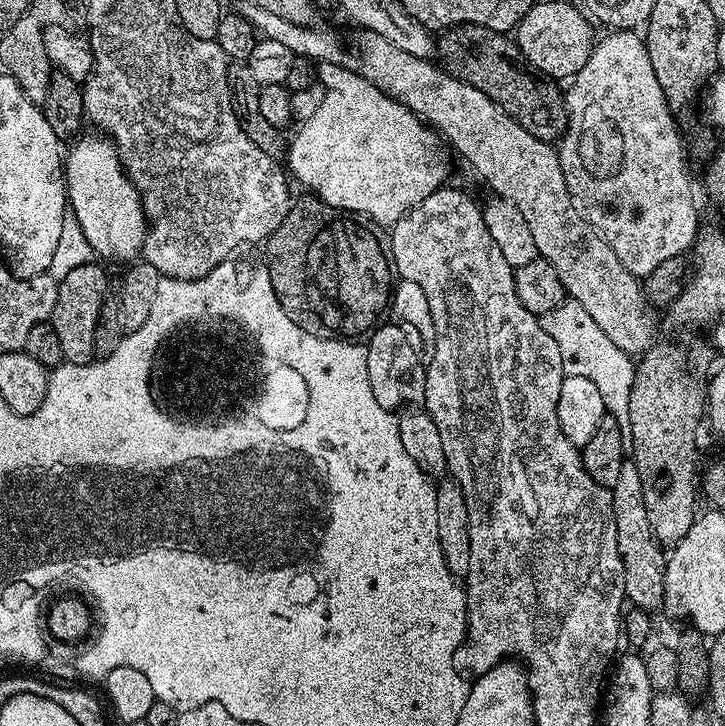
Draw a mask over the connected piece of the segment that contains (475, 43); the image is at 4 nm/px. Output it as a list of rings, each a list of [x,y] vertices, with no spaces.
[[[458,24],[454,28],[445,28],[439,33],[434,44],[434,52],[437,57],[440,55],[438,60],[444,71],[458,77],[462,82],[482,90],[482,94],[486,94],[486,98],[493,100],[507,116],[513,116],[521,126],[530,130],[530,134],[534,134],[534,138],[556,142],[564,135],[566,113],[561,89],[556,89],[559,87],[555,83],[545,82],[535,71],[525,67],[521,60],[520,49],[505,33],[495,32],[486,26],[477,24]]]

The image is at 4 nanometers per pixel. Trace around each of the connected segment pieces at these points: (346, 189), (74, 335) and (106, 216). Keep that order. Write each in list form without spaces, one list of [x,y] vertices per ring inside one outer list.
[[[321,63],[318,76],[324,87],[322,102],[313,116],[303,121],[296,137],[290,140],[286,148],[286,168],[293,177],[301,176],[306,183],[313,184],[319,199],[332,207],[381,226],[396,224],[411,208],[418,206],[418,202],[445,187],[448,156],[440,145],[441,137],[412,109],[393,100],[366,77],[339,64]]]
[[[93,262],[83,264],[56,285],[56,301],[50,317],[50,327],[54,330],[60,343],[60,355],[65,361],[73,364],[87,364],[93,359],[94,326],[98,326],[98,314],[102,310],[104,297],[109,295],[108,276]]]
[[[81,135],[75,141],[76,145],[72,149],[67,149],[66,163],[64,166],[64,178],[68,190],[70,210],[76,214],[75,219],[80,228],[84,231],[84,236],[92,243],[95,253],[105,256],[108,260],[128,260],[132,255],[141,251],[146,231],[146,221],[144,219],[144,207],[140,201],[140,196],[136,192],[132,181],[129,180],[124,168],[120,164],[120,156],[111,140],[103,135],[96,136]]]

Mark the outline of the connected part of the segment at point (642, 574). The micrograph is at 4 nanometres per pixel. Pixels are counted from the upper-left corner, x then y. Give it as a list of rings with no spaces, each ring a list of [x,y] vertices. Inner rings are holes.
[[[625,459],[622,471],[618,474],[618,482],[614,482],[610,491],[618,538],[618,554],[624,567],[624,594],[627,603],[643,608],[649,614],[655,613],[655,608],[659,609],[664,603],[666,552],[650,526],[650,518],[646,514],[646,498],[642,498],[642,477],[638,474],[635,460]]]

